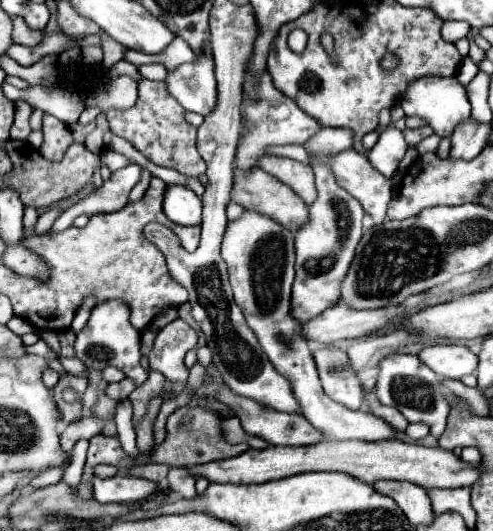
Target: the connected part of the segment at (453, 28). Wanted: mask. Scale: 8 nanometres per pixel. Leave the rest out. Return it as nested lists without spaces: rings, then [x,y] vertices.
[[[445,20],[443,26],[441,26],[441,34],[445,40],[461,40],[467,36],[469,32],[469,24],[465,22],[451,22],[451,20]]]

